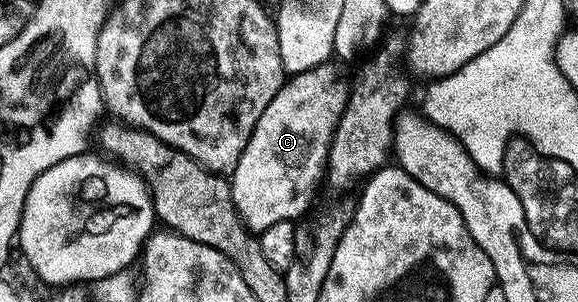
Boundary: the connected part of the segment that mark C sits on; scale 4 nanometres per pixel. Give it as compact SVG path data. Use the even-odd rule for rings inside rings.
M319 63L314 69L295 72L280 86L278 93L274 93L274 101L270 101L270 105L266 105L262 112L262 117L258 117L258 125L254 125L250 141L246 149L242 149L242 157L238 157L238 165L230 173L232 200L236 211L244 226L253 233L261 233L270 225L296 221L309 214L308 206L316 195L316 186L320 179L322 183L326 175L328 154L332 148L336 126L348 104L349 80L340 76L334 63Z

